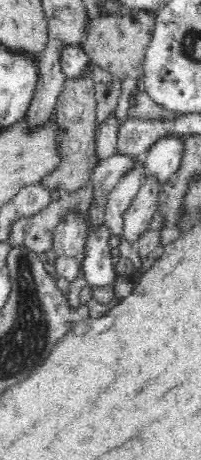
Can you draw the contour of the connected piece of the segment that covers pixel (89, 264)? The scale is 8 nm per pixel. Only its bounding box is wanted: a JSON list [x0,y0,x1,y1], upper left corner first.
[82,228,119,288]

